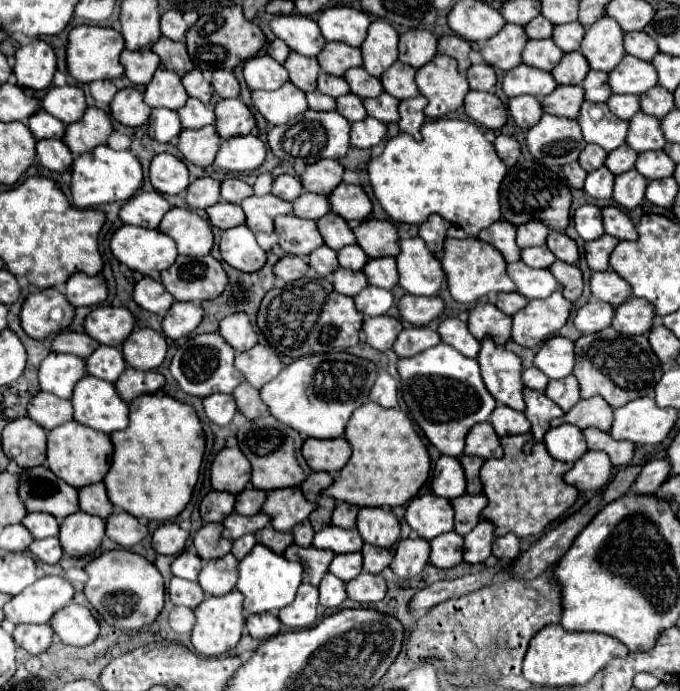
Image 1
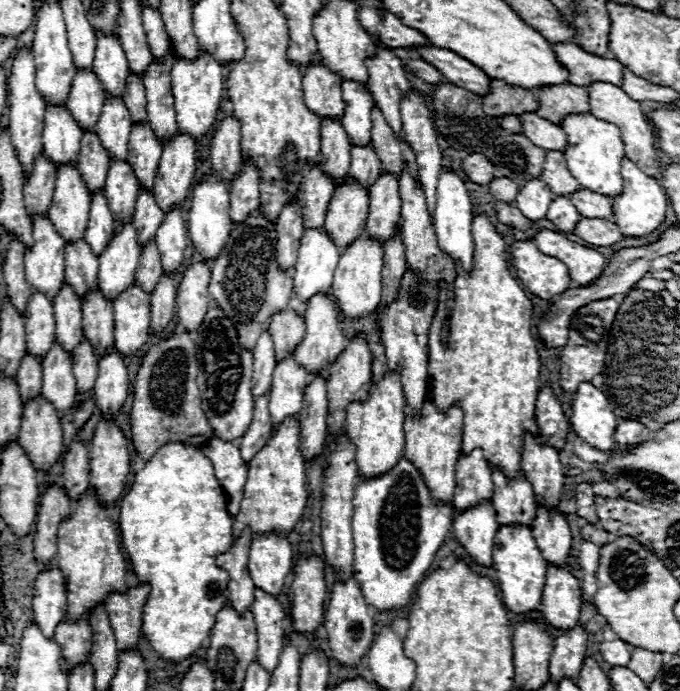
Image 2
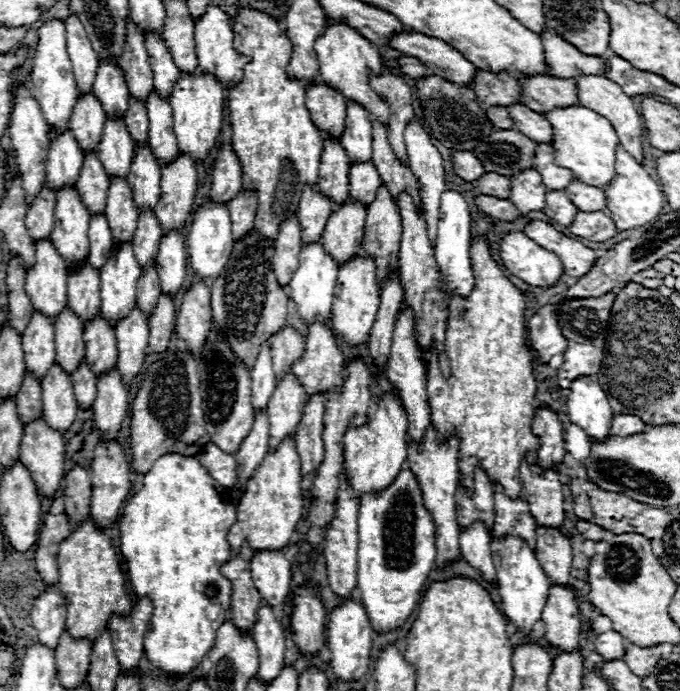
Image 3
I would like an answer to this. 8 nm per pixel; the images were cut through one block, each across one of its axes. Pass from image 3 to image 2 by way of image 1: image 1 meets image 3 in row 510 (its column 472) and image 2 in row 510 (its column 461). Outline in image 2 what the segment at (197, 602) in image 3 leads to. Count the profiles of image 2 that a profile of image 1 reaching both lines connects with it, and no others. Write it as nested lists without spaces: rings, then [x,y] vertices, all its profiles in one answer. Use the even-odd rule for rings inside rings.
[[[168,442],[156,450],[146,466],[134,476],[128,494],[122,498],[118,524],[132,570],[140,582],[148,582],[152,588],[144,606],[142,632],[162,658],[172,662],[190,658],[210,634],[216,622],[214,614],[228,600],[228,572],[216,566],[216,554],[226,552],[232,544],[232,514],[228,512],[226,494],[202,448],[186,446],[184,442]]]

